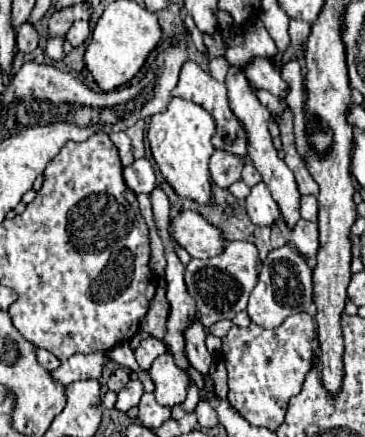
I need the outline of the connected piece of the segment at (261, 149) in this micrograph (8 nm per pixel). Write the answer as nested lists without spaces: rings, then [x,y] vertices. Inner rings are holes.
[[[230,65],[228,69],[228,75],[226,75],[226,89],[228,89],[228,101],[230,101],[230,107],[234,111],[234,115],[238,117],[238,121],[242,123],[246,135],[248,135],[248,159],[252,161],[252,165],[260,171],[262,175],[262,181],[268,185],[274,201],[278,203],[280,211],[282,211],[282,217],[284,221],[294,227],[296,221],[300,219],[300,193],[298,193],[298,187],[296,187],[296,179],[294,179],[294,173],[288,169],[288,165],[276,155],[276,149],[272,145],[272,137],[270,137],[270,131],[268,131],[268,121],[270,121],[270,111],[258,101],[258,97],[254,95],[252,87],[250,87],[250,81],[246,79],[244,71],[240,67],[234,67]]]

